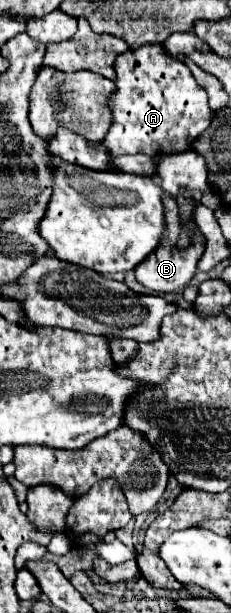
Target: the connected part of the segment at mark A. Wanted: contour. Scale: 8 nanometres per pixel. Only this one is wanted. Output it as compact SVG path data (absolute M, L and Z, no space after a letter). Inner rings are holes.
M145 45L143 49L121 53L115 59L115 73L115 93L107 99L113 121L103 139L113 155L183 153L211 125L213 113L205 89L199 87L189 67L167 57L161 45Z

